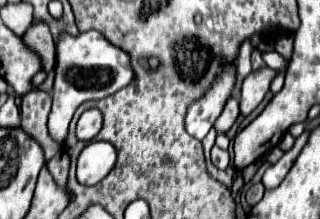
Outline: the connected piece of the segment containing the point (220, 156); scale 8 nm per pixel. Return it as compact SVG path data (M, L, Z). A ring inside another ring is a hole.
M212 147L212 163L218 167L218 169L226 169L228 167L228 163L230 163L230 155L228 155L228 151L224 151L224 149L220 149L220 147Z

